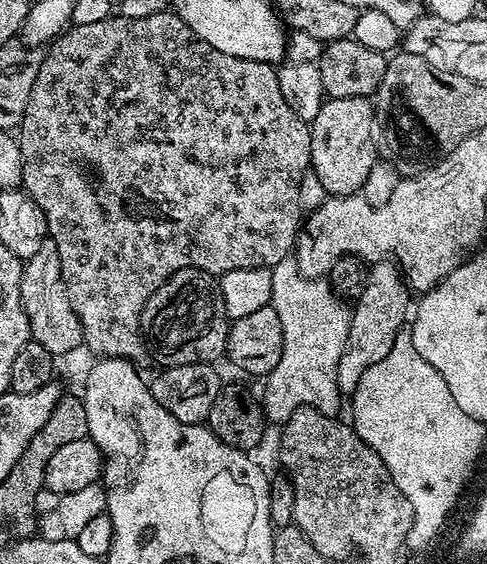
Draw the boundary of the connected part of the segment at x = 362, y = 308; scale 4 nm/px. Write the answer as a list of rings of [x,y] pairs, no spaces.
[[[383,259],[369,266],[368,283],[364,287],[364,295],[357,297],[352,305],[348,343],[338,368],[338,386],[342,394],[352,395],[356,391],[361,377],[364,376],[364,371],[368,371],[368,367],[372,367],[372,363],[380,363],[380,359],[384,359],[384,355],[388,355],[388,351],[392,351],[392,343],[396,343],[398,334],[403,332],[404,326],[411,316],[412,301],[410,305],[410,297],[412,298],[411,290],[393,260]]]

